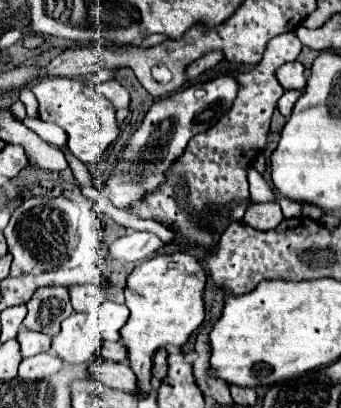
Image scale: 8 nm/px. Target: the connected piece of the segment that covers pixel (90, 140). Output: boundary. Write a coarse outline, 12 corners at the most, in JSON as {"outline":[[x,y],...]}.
{"outline":[[71,78],[31,86],[39,118],[97,162],[119,134],[115,108]]}

